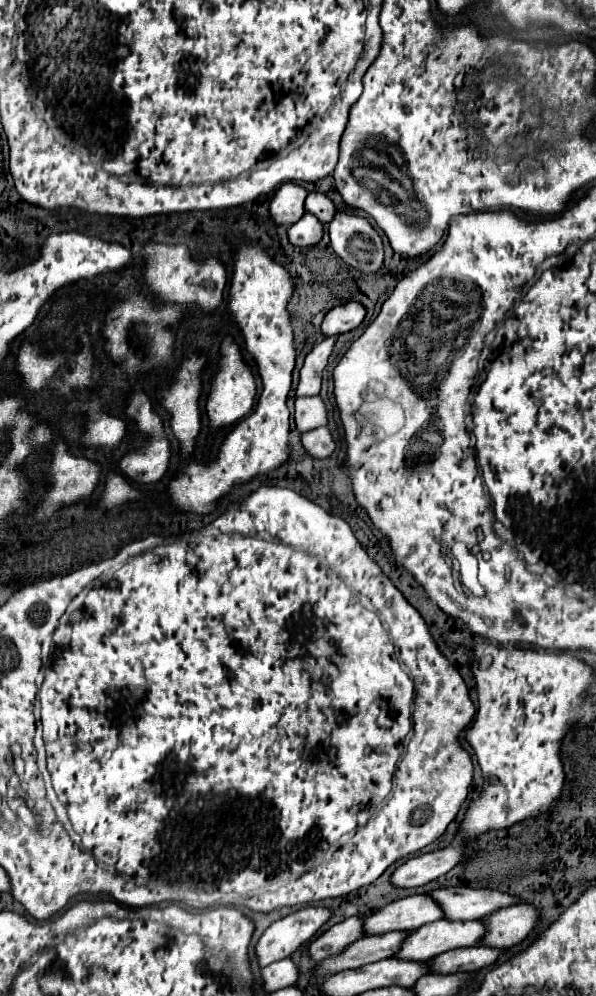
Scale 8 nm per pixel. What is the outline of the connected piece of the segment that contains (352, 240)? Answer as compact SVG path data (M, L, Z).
M337 210L329 224L329 238L335 254L357 270L375 272L383 264L381 238L361 216Z

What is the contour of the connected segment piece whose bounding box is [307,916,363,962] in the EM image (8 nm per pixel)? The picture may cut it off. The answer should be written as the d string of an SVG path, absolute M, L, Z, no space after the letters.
M347 918L335 926L331 926L327 932L323 932L321 936L317 936L315 940L311 940L307 954L309 958L313 958L315 962L333 956L337 952L341 952L349 942L355 942L357 938L361 938L361 918Z

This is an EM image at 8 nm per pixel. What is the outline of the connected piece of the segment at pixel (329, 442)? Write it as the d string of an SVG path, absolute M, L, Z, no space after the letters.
M325 426L301 434L301 444L303 444L303 448L307 450L309 456L319 458L319 460L327 458L335 450L333 436L331 436L331 432Z

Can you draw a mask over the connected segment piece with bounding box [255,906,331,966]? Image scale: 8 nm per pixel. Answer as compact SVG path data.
M309 906L273 922L261 934L255 946L259 966L289 958L303 942L315 936L315 932L329 920L329 916L331 912L327 908Z

